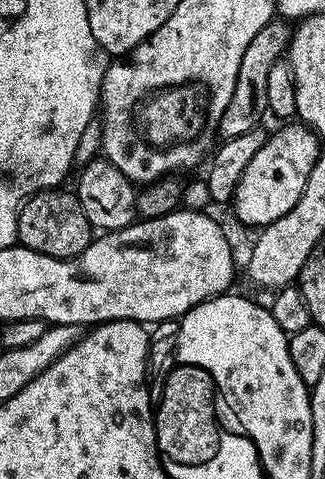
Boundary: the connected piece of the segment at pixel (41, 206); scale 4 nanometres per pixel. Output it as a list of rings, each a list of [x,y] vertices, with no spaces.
[[[63,190],[37,192],[23,201],[17,222],[17,240],[22,247],[37,250],[37,254],[49,254],[53,258],[68,260],[91,245],[93,229],[89,218],[85,218],[85,210],[81,210],[81,202],[74,191],[59,191]]]

